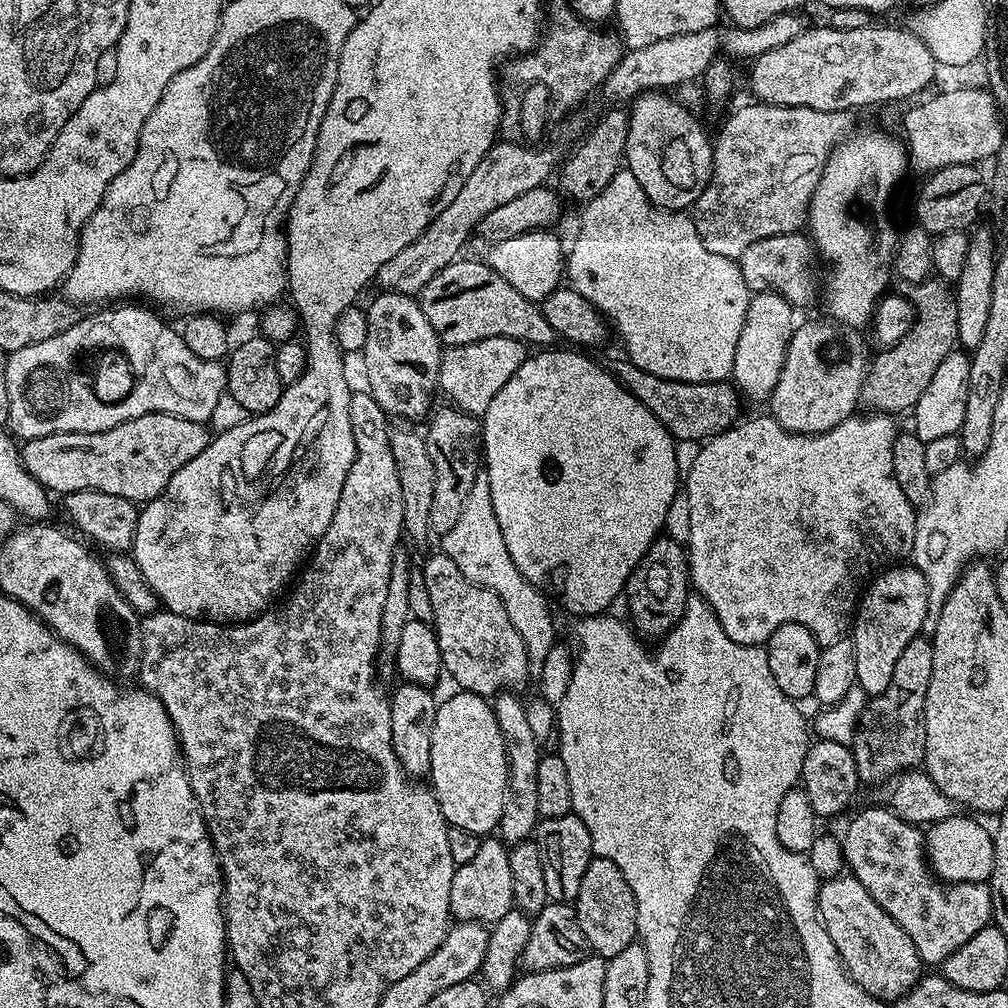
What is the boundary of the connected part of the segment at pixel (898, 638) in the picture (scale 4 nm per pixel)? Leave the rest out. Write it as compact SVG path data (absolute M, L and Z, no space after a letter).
M889 566L863 589L850 638L858 654L857 685L865 697L882 694L890 686L894 665L906 645L924 631L928 587L926 578L914 566Z

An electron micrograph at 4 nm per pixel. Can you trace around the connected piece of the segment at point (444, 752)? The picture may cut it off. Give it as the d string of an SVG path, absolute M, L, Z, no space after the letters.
M456 690L449 700L439 701L434 738L430 742L430 762L430 787L449 825L470 830L481 838L495 833L508 789L508 759L502 730L498 730L498 718L494 718L492 705L485 697Z

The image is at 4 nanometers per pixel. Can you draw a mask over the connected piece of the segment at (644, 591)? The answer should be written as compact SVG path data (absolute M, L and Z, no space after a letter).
M661 534L650 546L650 550L638 562L630 574L626 589L628 612L632 615L630 624L641 637L663 638L684 616L684 607L690 595L688 554L683 543L671 540L668 534Z

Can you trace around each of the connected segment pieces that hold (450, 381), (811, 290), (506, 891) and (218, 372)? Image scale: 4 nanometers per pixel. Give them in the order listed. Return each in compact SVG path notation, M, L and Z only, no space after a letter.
M482 338L482 342L469 344L453 344L445 347L440 354L439 391L449 396L451 403L462 411L477 418L483 417L484 412L494 402L494 394L514 378L518 366L527 360L529 349L521 340L514 338Z
M787 232L781 236L762 238L746 246L738 261L742 278L746 278L749 292L776 292L794 306L808 304L818 296L818 272L812 265L814 245L807 235L800 232Z
M484 838L473 860L457 867L450 882L450 910L457 921L474 920L491 926L497 924L507 912L513 911L514 878L510 874L508 850L509 845L503 840Z
M128 302L123 306L116 306L112 312L100 312L104 310L96 310L93 316L77 319L74 326L70 326L70 330L66 330L62 334L58 334L54 338L46 338L46 342L38 342L30 346L22 346L22 350L7 353L6 356L6 394L8 395L8 423L7 427L21 441L33 440L34 438L42 438L50 434L94 434L95 432L105 432L114 426L118 426L122 422L126 422L130 418L142 418L142 414L154 414L161 412L162 414L174 414L186 418L190 422L198 422L204 424L216 412L216 407L220 404L220 399L225 399L226 389L228 386L228 370L227 367L219 360L207 360L206 358L198 358L198 354L194 354L194 350L190 350L190 346L186 346L183 335L179 331L176 332L164 320L159 320L154 313L148 308L135 308L135 303Z

